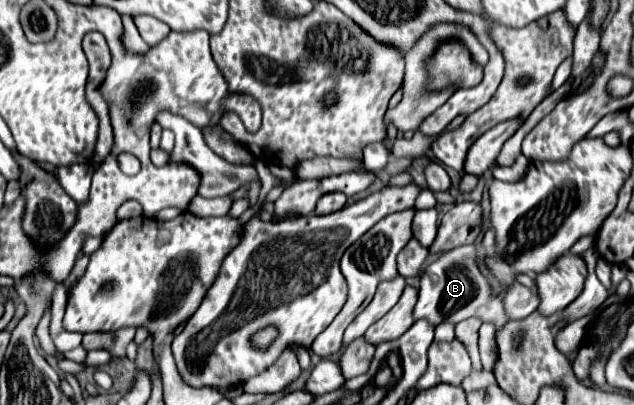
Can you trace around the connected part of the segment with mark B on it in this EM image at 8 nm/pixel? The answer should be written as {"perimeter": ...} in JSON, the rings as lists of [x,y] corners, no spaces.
{"perimeter":[[[473,245],[443,253],[423,269],[419,283],[419,301],[413,309],[413,319],[425,319],[431,325],[439,325],[443,321],[459,323],[467,317],[479,317],[481,321],[495,323],[497,331],[501,331],[509,323],[509,317],[503,311],[503,301],[499,299],[497,291],[493,291],[491,281],[481,275],[477,267]]]}

